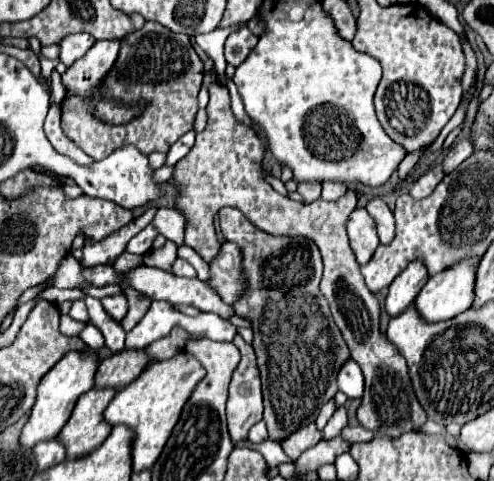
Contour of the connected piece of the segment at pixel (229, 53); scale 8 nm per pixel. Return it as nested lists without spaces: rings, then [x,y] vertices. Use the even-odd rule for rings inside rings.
[[[249,28],[231,32],[225,42],[225,60],[233,66],[241,64],[241,60],[245,60],[245,56],[253,50],[253,44],[257,44],[257,36],[251,34]]]

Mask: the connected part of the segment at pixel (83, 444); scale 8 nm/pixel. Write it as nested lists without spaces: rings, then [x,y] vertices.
[[[89,390],[79,396],[71,418],[59,432],[59,442],[65,446],[65,458],[77,460],[97,450],[109,436],[111,426],[103,420],[103,410],[115,396],[115,390]]]

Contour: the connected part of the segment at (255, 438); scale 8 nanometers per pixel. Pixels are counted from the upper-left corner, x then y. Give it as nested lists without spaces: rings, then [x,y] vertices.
[[[261,420],[261,422],[257,422],[257,424],[253,424],[251,426],[251,430],[249,430],[249,436],[247,436],[251,442],[263,442],[265,438],[267,438],[267,428],[265,428],[265,422]]]

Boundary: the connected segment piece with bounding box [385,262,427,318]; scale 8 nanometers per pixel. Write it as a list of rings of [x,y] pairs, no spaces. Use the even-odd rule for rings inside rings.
[[[417,262],[409,264],[405,272],[401,272],[401,276],[397,276],[397,280],[393,280],[393,284],[389,286],[389,294],[385,298],[385,312],[391,318],[405,312],[413,304],[415,296],[419,294],[425,282],[427,282],[425,266]]]

